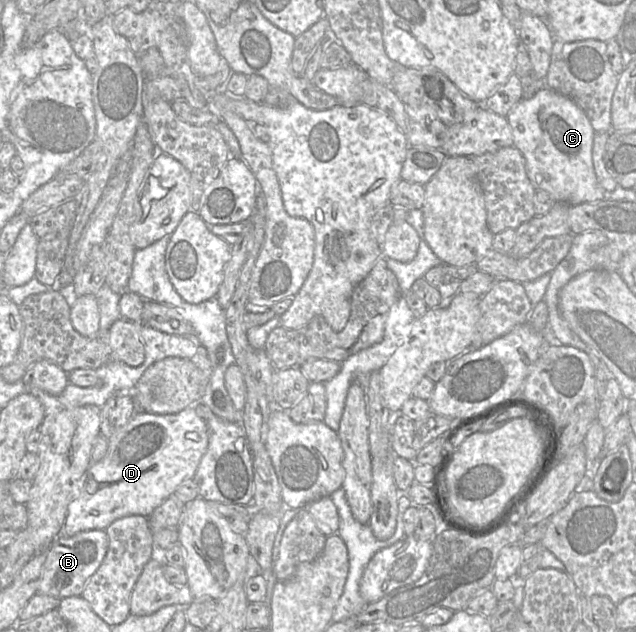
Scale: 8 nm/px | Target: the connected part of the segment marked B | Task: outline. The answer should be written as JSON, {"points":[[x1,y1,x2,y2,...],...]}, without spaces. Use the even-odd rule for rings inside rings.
{"points":[[86,530,70,537,59,535,47,550,38,593,58,599,81,596,88,580,101,566,108,545,106,530]]}

